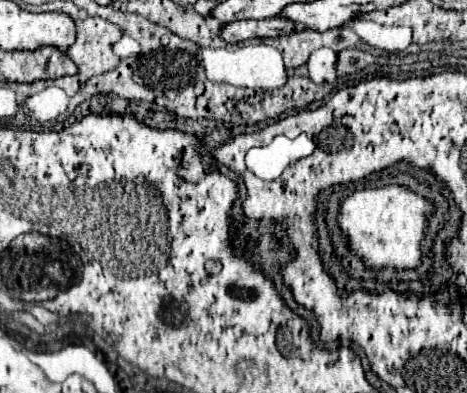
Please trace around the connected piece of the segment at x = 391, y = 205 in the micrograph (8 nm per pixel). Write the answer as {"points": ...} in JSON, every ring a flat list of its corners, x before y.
{"points":[[382,186,354,192,340,206,338,224,348,236,348,244,374,268,416,268,420,264,420,242,424,236,426,216,432,204,404,186]]}

